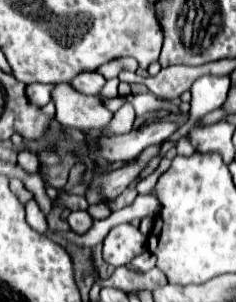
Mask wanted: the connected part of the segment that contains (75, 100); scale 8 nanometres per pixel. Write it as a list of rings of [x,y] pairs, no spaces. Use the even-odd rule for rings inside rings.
[[[68,83],[54,85],[52,103],[56,105],[56,121],[74,129],[100,129],[112,119],[98,97],[82,95]]]

